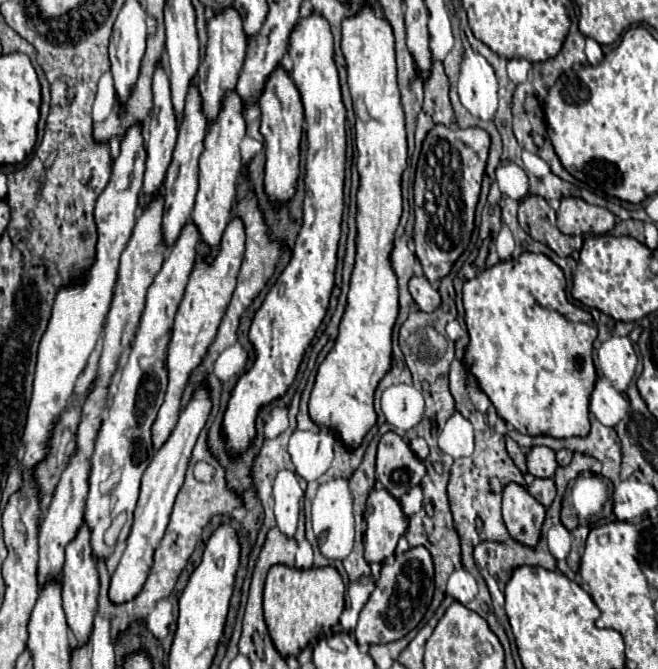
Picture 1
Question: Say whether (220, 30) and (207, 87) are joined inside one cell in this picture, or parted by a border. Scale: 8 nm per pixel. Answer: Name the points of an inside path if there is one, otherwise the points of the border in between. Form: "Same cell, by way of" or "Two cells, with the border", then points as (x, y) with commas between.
Same cell, by way of (217, 47)

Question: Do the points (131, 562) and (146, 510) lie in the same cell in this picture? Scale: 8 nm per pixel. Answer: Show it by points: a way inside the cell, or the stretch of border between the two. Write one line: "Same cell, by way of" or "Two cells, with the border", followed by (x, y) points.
Same cell, by way of (134, 549)

